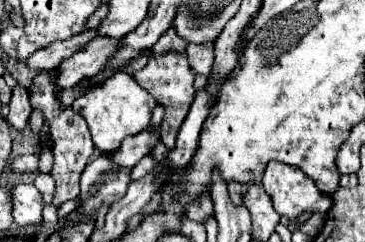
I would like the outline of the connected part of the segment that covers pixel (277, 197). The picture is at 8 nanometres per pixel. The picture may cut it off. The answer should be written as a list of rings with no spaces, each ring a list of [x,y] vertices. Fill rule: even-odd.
[[[279,161],[267,163],[263,187],[269,193],[273,207],[279,209],[279,215],[287,215],[289,219],[297,219],[305,211],[325,215],[331,207],[329,195],[321,193],[301,169]]]

